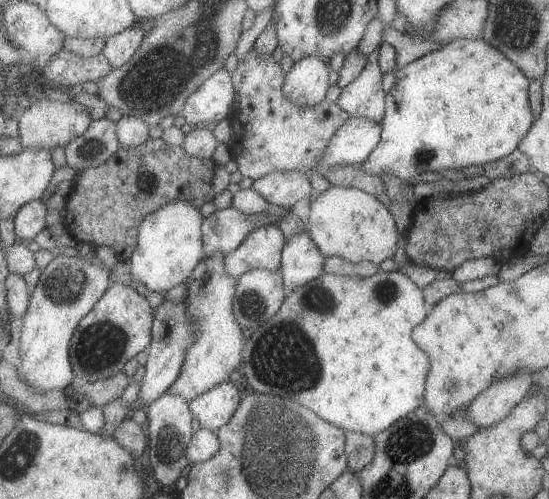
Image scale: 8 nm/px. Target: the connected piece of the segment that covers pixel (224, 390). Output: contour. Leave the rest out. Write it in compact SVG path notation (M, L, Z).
M229 380L190 401L201 427L219 433L235 417L245 398L241 386Z

